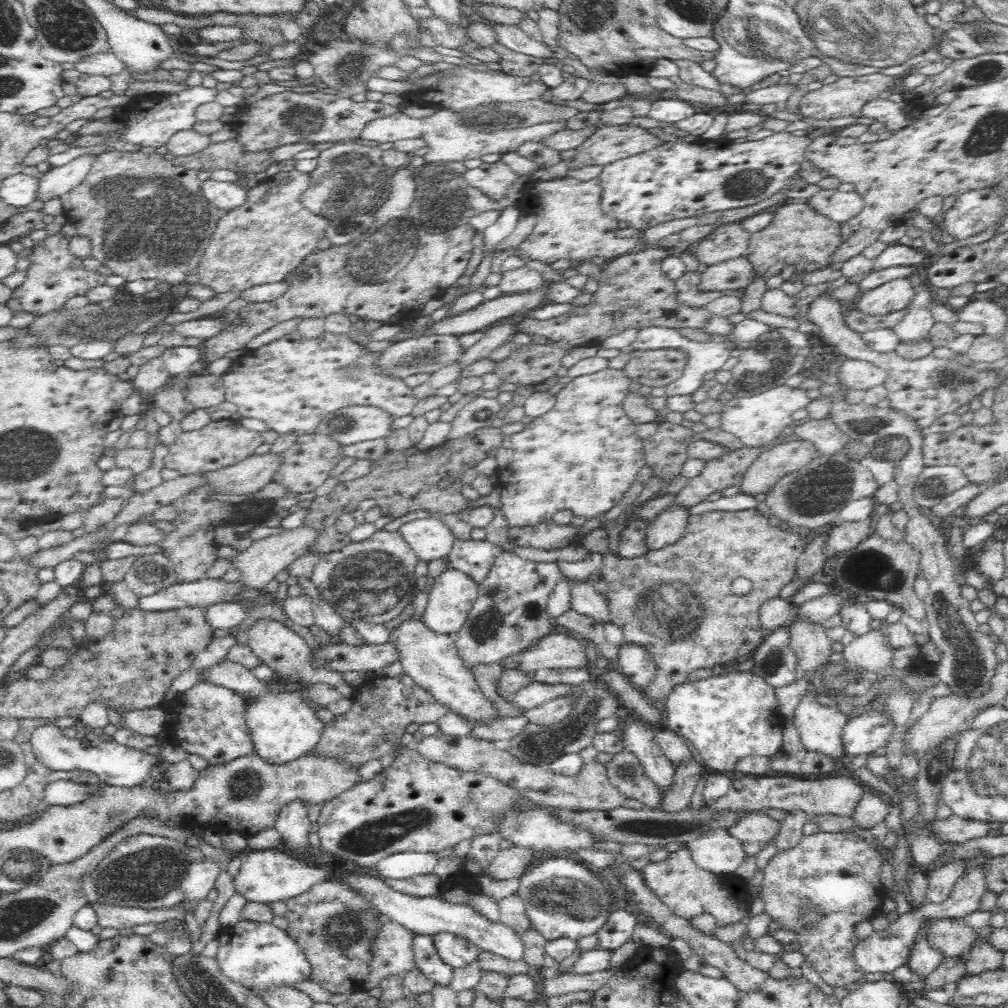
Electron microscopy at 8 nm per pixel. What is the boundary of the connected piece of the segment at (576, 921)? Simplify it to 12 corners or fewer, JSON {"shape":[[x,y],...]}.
{"shape":[[550,858],[520,878],[547,940],[596,934],[613,902],[591,868]]}

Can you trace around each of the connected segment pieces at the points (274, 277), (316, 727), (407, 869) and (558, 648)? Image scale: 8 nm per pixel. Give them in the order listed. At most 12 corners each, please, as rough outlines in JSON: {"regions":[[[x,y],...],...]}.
{"regions":[[[296,169],[246,187],[195,272],[218,294],[284,281],[330,224]],[[303,684],[247,706],[254,754],[280,766],[311,753],[325,726]],[[397,853],[380,860],[374,874],[402,880],[431,874],[434,853]],[[550,632],[505,657],[503,668],[586,668],[577,636]]]}

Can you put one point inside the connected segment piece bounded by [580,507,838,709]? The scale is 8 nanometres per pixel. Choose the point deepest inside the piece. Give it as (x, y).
(676, 602)

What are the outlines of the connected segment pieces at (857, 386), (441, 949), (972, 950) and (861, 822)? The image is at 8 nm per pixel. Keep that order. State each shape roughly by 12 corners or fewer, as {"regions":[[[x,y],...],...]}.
{"regions":[[[863,360],[839,366],[848,390],[868,391],[887,380],[885,369]],[[431,935],[438,956],[453,969],[477,960],[478,945],[462,936]],[[977,937],[968,950],[965,975],[1000,969],[1004,953]],[[865,792],[851,819],[870,830],[888,814],[890,803],[882,794]]]}

